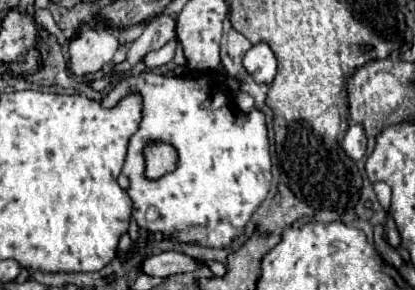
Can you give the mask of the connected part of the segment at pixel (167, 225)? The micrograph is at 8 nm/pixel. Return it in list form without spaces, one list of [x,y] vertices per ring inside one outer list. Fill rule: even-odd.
[[[143,71],[141,75],[125,75],[113,89],[103,97],[101,105],[113,109],[127,91],[139,93],[143,97],[143,119],[135,135],[131,135],[127,157],[123,163],[123,173],[129,179],[129,197],[132,200],[132,217],[143,229],[159,229],[165,237],[187,243],[201,243],[207,247],[225,247],[233,241],[235,235],[243,233],[253,211],[265,199],[271,185],[271,157],[269,157],[269,139],[265,117],[259,111],[243,113],[235,107],[229,89],[223,79],[215,73],[203,75],[181,75],[165,77],[157,73]],[[151,139],[171,143],[179,153],[179,165],[175,173],[167,173],[157,181],[143,177],[143,145]]]

